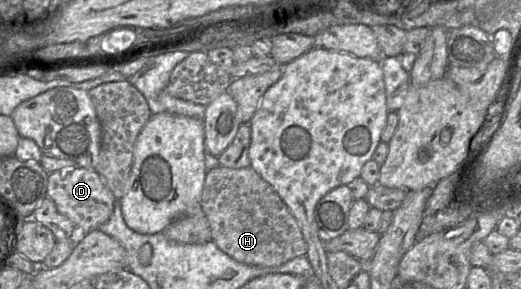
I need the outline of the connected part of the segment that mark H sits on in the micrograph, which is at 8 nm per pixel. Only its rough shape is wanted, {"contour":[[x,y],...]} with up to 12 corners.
{"contour":[[251,166],[207,171],[212,241],[237,262],[307,254],[296,219]]}

